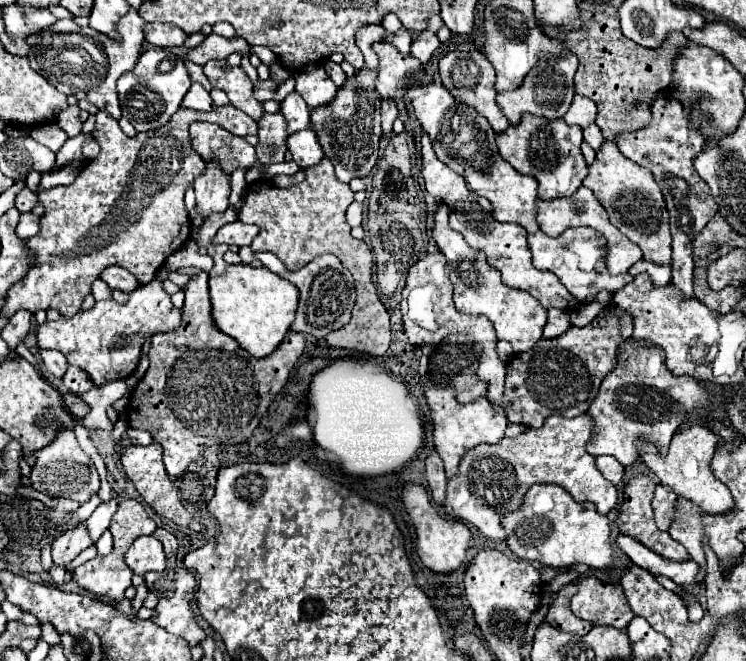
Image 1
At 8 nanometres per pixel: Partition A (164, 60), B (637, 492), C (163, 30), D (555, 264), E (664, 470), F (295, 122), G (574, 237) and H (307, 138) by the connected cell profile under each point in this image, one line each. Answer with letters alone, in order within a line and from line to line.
A
B
C
D G
E
F
H

